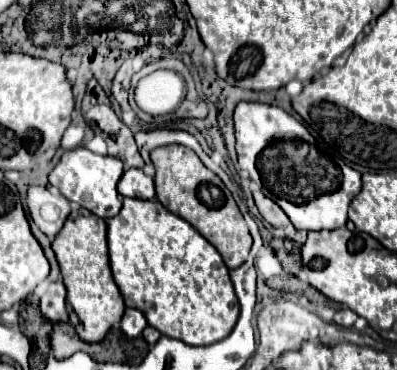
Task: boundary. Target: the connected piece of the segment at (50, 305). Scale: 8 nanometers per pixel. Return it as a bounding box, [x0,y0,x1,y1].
[41,280,69,322]

